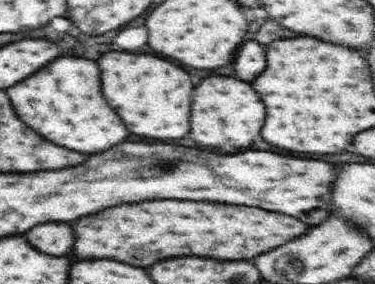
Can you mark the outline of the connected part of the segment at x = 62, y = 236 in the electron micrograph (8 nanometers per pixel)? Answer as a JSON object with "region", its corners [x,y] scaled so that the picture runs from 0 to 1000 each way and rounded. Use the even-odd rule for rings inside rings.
{"region":[[[133,782],[91,796],[69,831],[91,873],[107,873],[107,887],[133,887],[139,901],[181,894],[197,859],[197,810],[176,782]]]}

